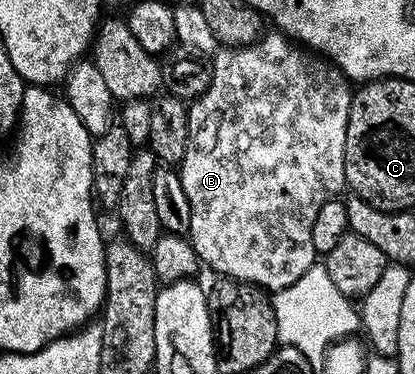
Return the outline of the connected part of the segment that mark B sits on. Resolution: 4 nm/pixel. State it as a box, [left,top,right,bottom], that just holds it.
[178,30,353,294]

